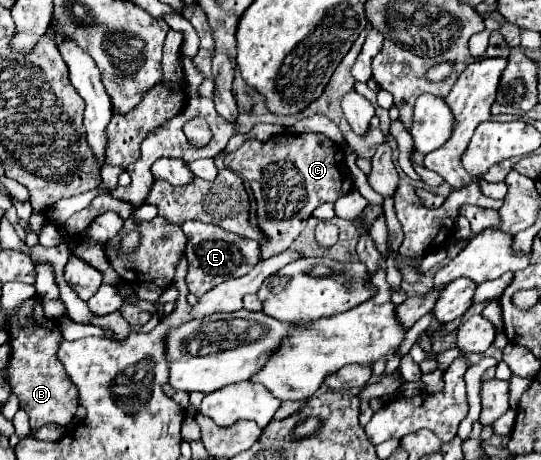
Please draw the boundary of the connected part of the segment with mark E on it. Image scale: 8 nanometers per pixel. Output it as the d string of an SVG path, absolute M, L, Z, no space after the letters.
M194 220L192 222L184 222L182 230L184 230L186 238L188 238L186 286L188 286L190 294L194 294L198 298L204 296L212 286L218 286L220 282L228 280L228 278L236 278L236 276L248 274L260 262L258 240L244 238L244 236L238 236L238 234L222 230L220 226L194 222Z

